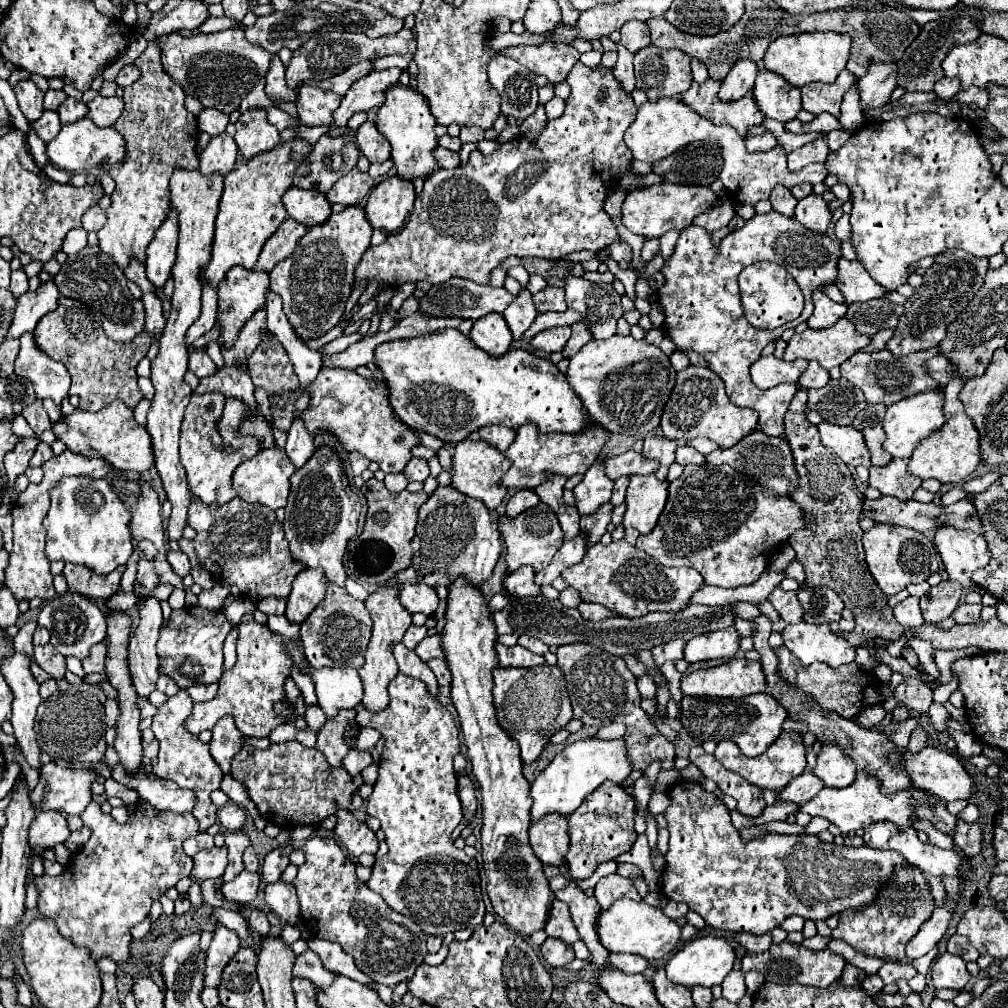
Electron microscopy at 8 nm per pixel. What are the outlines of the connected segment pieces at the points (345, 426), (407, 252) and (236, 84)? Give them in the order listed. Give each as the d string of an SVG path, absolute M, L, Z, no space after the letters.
M350 369L320 371L316 383L312 383L312 407L304 413L304 423L312 435L318 431L334 433L348 451L360 451L376 461L384 473L402 473L412 459L412 447L418 445L410 427L394 417L384 381L370 383Z
M578 63L566 83L572 87L572 93L566 101L564 115L548 121L536 141L516 137L514 141L498 145L492 155L482 155L476 149L464 167L438 169L432 179L426 179L424 191L416 197L414 211L404 229L364 253L356 269L356 287L362 279L380 279L384 285L398 287L416 281L438 285L452 277L486 285L492 269L508 257L530 255L558 261L566 253L582 249L602 251L614 241L620 241L612 217L604 211L604 201L610 189L618 185L618 179L630 173L634 157L624 143L624 133L636 119L638 109L632 97L614 79L612 71L602 65L590 69Z
M226 29L220 33L198 33L182 37L178 33L162 35L158 39L162 67L174 83L178 83L186 95L196 97L206 109L218 109L222 113L248 111L252 107L270 109L270 99L264 93L266 73L270 69L272 55L260 45L250 43L244 37L244 29Z

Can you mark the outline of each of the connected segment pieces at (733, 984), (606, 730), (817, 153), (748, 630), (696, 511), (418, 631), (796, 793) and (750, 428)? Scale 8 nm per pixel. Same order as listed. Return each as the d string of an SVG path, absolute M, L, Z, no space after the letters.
M734 967L730 973L728 973L728 977L722 981L722 997L726 997L728 1001L738 1001L738 999L742 999L744 997L744 993L746 993L746 987L744 987L744 973L738 969L738 967Z
M612 723L612 725L604 725L596 737L598 739L618 739L618 737L624 737L624 733L626 733L624 723Z
M818 139L814 143L808 143L792 153L788 153L788 169L800 171L802 167L806 167L810 163L822 163L822 161L826 161L828 153L830 153L828 143L824 139Z
M738 616L734 618L734 626L740 634L741 638L752 637L755 632L755 625L753 622L743 620Z
M702 463L686 465L682 477L670 483L668 503L654 531L640 535L636 539L636 547L640 547L666 567L686 565L696 569L704 577L706 585L734 589L740 585L756 583L756 579L760 579L760 575L768 569L768 561L778 551L778 547L782 547L794 531L804 527L804 511L794 499L762 487L756 479L728 465L708 467L708 463Z
M410 625L408 627L408 631L406 631L406 635L404 635L404 645L408 647L408 649L414 649L424 637L426 637L426 627L416 627L416 625Z
M804 771L804 775L798 775L796 779L792 779L778 795L778 801L790 801L796 805L806 803L808 799L812 799L820 789L824 787L824 783L820 783L820 779L816 779L814 775L808 775L808 771Z
M686 367L676 377L676 387L664 407L662 423L664 435L674 441L688 441L694 437L708 437L720 447L732 447L746 435L754 433L758 427L758 415L752 409L742 409L730 403L724 381L714 375L708 367Z

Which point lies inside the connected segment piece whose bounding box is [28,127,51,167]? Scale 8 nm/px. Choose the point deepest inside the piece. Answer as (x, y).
(38, 147)

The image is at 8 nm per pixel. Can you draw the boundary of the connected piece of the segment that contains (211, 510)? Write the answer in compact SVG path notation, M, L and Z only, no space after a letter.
M196 495L188 511L188 525L196 529L194 547L200 565L216 579L236 585L248 599L260 601L264 597L288 597L294 577L304 569L300 561L290 555L288 541L276 513L264 505L246 503L234 497L224 507L206 505Z

